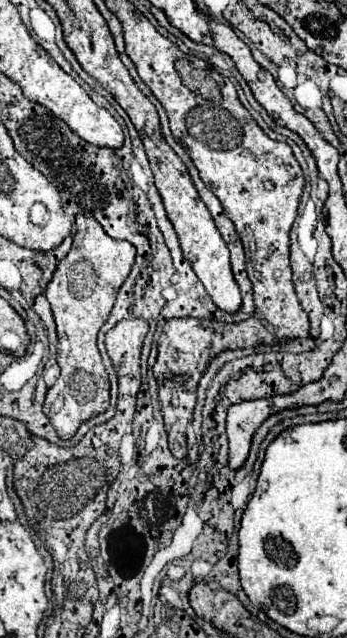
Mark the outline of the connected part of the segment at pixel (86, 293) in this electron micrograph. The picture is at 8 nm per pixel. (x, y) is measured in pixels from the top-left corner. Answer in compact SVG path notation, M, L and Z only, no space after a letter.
M77 215L75 227L71 251L59 261L57 273L47 287L59 335L57 363L61 374L47 391L43 411L61 439L71 439L83 421L105 413L109 407L109 379L95 341L135 261L135 247L129 241L109 237L97 219Z

